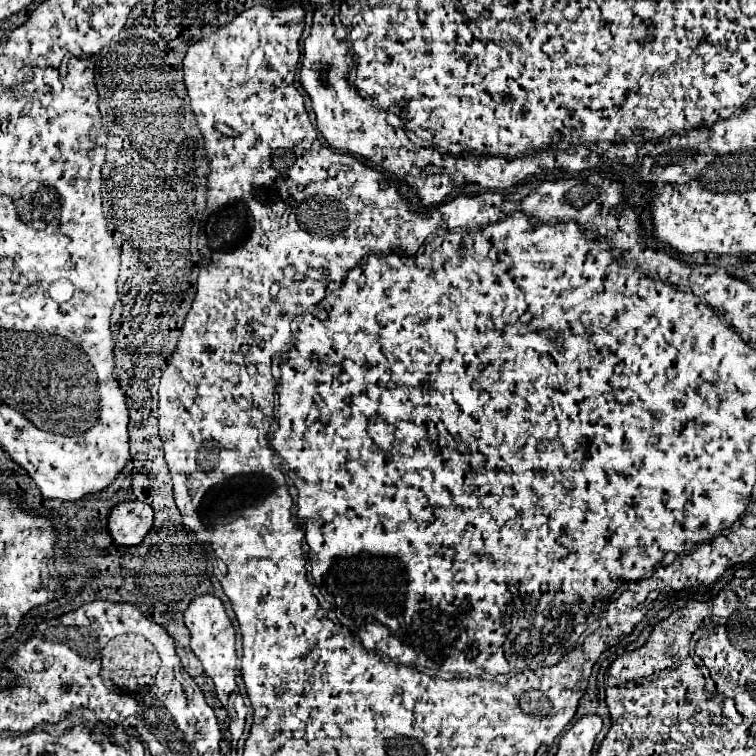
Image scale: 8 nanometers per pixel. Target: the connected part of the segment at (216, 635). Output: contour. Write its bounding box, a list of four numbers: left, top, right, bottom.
[185,594,247,738]

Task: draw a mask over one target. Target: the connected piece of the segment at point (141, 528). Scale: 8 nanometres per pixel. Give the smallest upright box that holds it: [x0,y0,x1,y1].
[107,502,153,546]

